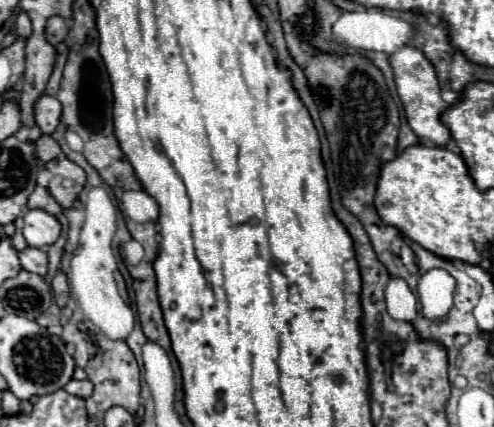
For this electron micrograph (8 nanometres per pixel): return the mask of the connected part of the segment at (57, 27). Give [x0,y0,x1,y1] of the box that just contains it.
[45,17,69,45]

